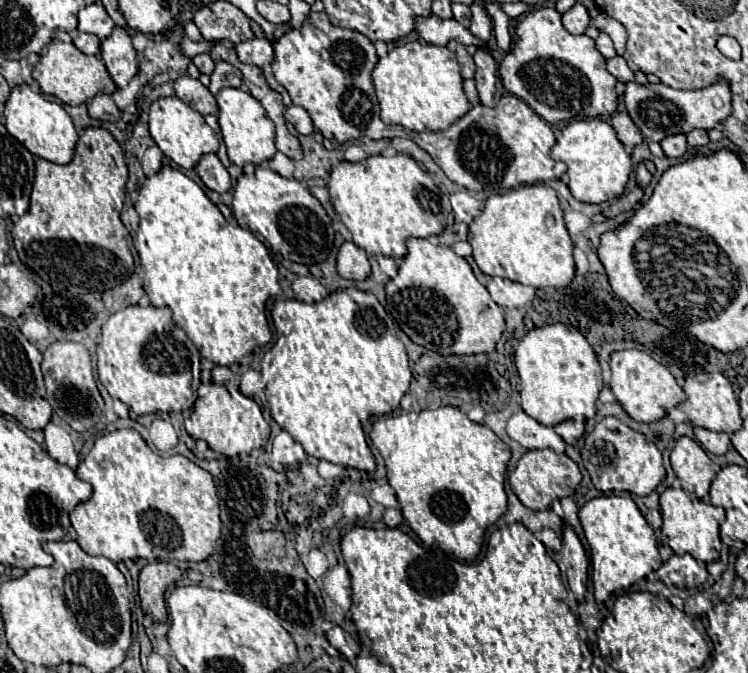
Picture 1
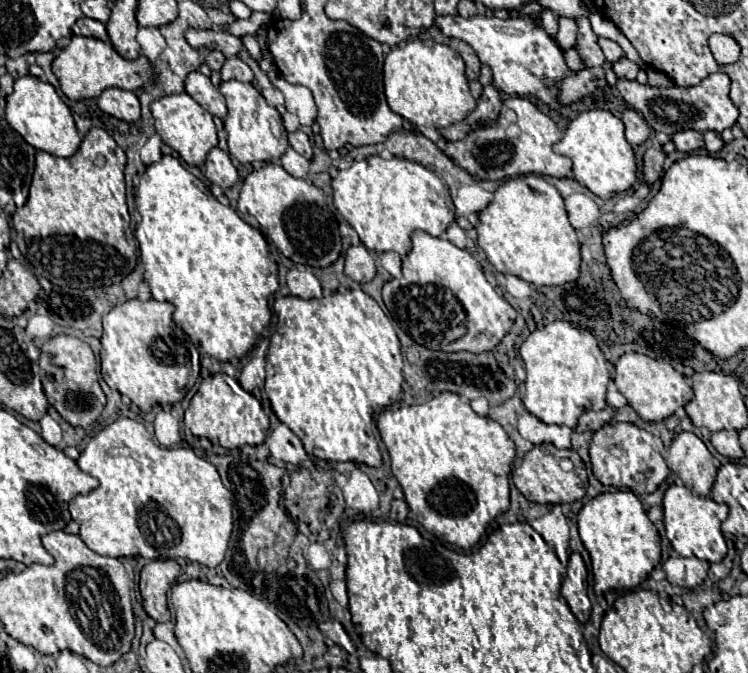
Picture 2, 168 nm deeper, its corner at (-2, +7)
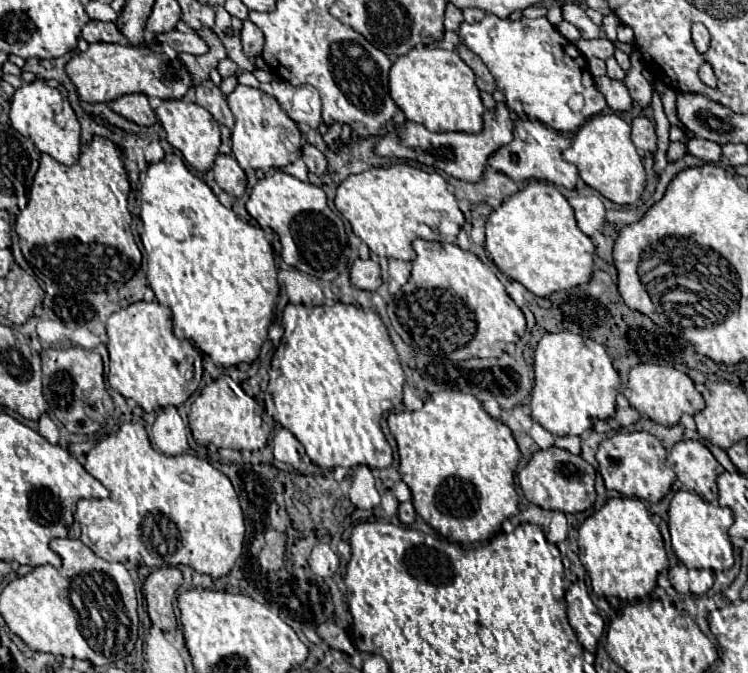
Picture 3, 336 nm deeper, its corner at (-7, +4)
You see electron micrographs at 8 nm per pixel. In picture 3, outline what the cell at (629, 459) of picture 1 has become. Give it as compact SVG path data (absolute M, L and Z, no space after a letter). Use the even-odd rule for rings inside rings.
M647 431L613 433L599 445L597 463L599 463L599 473L607 489L615 489L627 497L637 497L649 503L657 503L663 499L671 483L675 481L675 473L667 465L665 455L667 451L663 449L661 441Z

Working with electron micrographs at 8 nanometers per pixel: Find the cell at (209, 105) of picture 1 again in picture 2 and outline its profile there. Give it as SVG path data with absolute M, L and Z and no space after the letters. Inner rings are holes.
M190 72L186 78L186 92L204 108L208 110L212 116L218 118L226 118L226 104L224 104L224 96L220 94L218 88L212 86L210 78L204 76L202 72Z

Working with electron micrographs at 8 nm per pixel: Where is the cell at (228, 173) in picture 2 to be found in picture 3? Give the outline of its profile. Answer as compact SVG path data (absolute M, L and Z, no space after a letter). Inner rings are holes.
M217 155L215 165L213 165L213 173L215 173L215 181L217 185L227 191L229 195L241 197L245 193L247 187L247 177L245 171L239 167L237 159L233 155Z

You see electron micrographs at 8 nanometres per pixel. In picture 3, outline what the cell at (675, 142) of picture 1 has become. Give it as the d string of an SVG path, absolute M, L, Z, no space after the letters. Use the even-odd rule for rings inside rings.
M693 137L689 143L687 143L687 149L691 155L707 161L707 163L713 163L717 159L721 159L721 147L713 141L707 141L707 139L699 139L699 137Z

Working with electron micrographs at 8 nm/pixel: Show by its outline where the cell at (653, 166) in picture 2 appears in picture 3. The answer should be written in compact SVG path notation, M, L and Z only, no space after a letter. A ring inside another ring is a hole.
M681 141L669 143L669 149L667 149L667 161L679 161L683 155L685 155L685 145L683 145Z

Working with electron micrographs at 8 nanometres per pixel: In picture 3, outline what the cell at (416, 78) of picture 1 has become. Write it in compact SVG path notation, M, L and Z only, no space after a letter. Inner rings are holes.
M413 47L391 65L389 93L397 107L405 113L407 121L415 121L429 131L479 133L483 129L485 107L475 85L475 75L455 51Z

